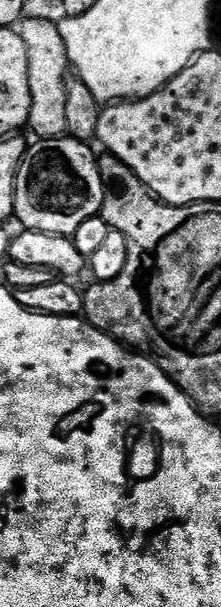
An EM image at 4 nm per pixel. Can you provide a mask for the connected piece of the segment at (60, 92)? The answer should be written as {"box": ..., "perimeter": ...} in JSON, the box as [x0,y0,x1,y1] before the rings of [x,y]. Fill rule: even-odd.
{"box":[17,17,70,139],"perimeter":[[[24,17],[17,31],[25,42],[26,58],[29,60],[30,118],[27,123],[28,127],[32,128],[38,139],[58,139],[68,133],[65,102],[70,69],[68,50],[65,49],[64,39],[61,38],[59,25],[49,20]]]}

